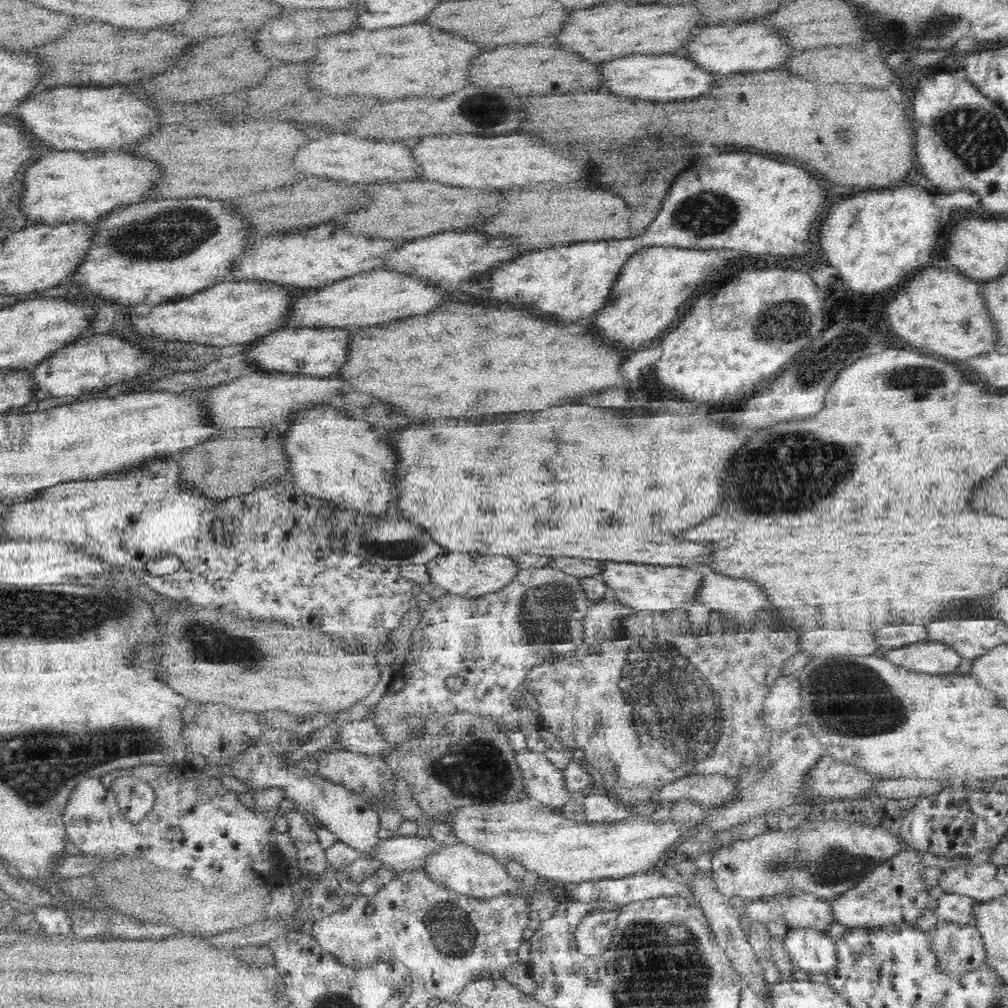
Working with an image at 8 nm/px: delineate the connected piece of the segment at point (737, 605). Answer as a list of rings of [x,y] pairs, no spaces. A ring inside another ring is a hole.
[[[704,571],[703,575],[704,582],[698,602],[711,610],[736,617],[740,612],[752,614],[764,608],[772,608],[766,590],[746,578]]]

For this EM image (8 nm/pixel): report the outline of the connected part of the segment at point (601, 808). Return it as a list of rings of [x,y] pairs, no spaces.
[[[586,792],[584,795],[584,821],[593,822],[614,822],[636,815],[630,807],[621,804],[608,794],[603,795],[600,792]]]

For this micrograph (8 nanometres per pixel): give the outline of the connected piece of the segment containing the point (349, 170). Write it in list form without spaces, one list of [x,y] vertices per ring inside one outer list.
[[[328,136],[318,142],[310,142],[298,154],[298,168],[328,178],[342,178],[350,182],[402,182],[416,180],[422,176],[420,162],[416,160],[412,147],[396,140],[374,140],[374,138],[352,138],[352,136]]]

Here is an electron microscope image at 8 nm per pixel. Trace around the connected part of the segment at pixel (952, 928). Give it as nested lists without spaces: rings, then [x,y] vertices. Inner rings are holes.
[[[940,921],[930,932],[940,966],[951,975],[966,974],[986,964],[986,945],[973,924]]]

